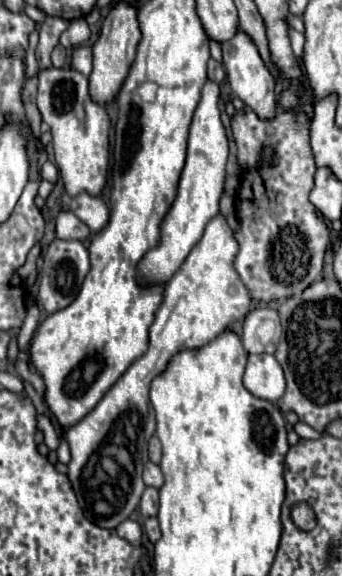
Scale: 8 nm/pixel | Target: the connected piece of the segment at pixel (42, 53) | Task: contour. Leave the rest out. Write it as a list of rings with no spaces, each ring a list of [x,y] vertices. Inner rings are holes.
[[[48,16],[46,22],[42,24],[42,28],[40,28],[40,42],[38,42],[38,48],[36,48],[36,60],[38,60],[38,68],[40,70],[52,66],[50,54],[52,54],[54,46],[58,44],[60,34],[66,28],[68,28],[68,22],[62,20],[62,18],[56,18],[56,16]]]

